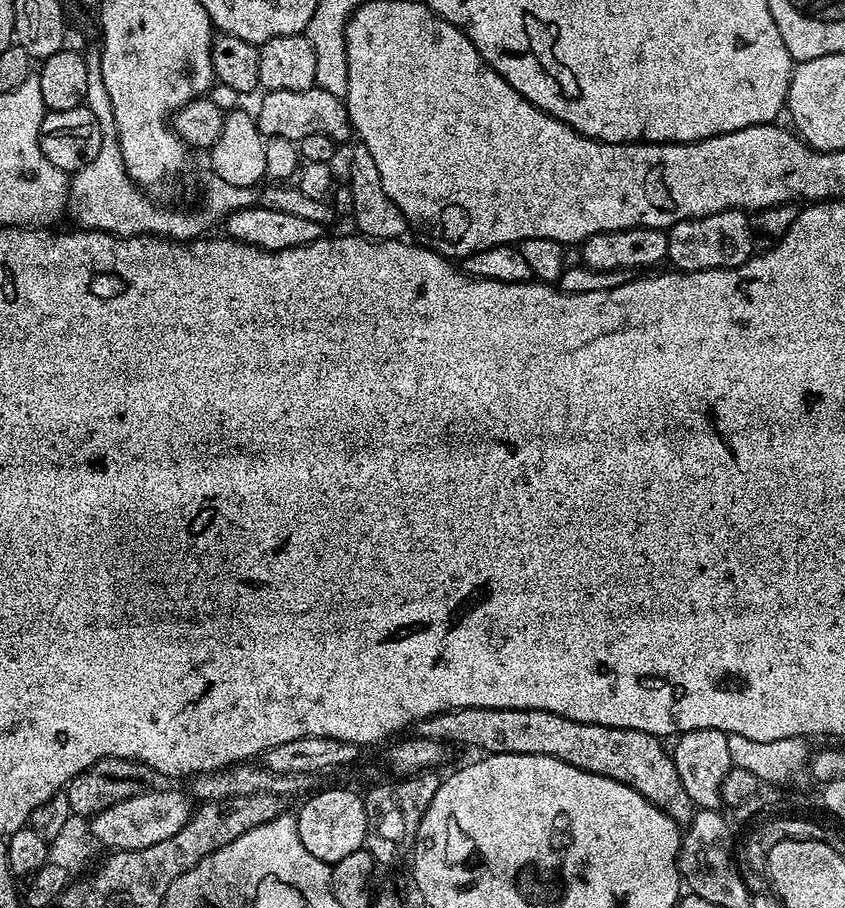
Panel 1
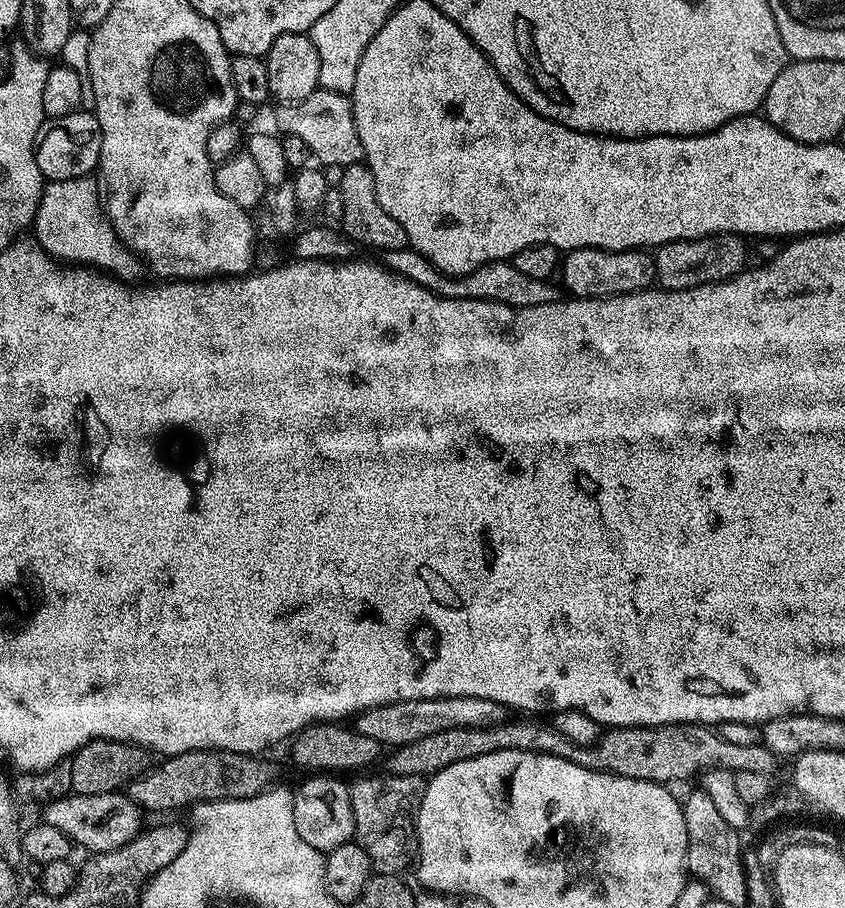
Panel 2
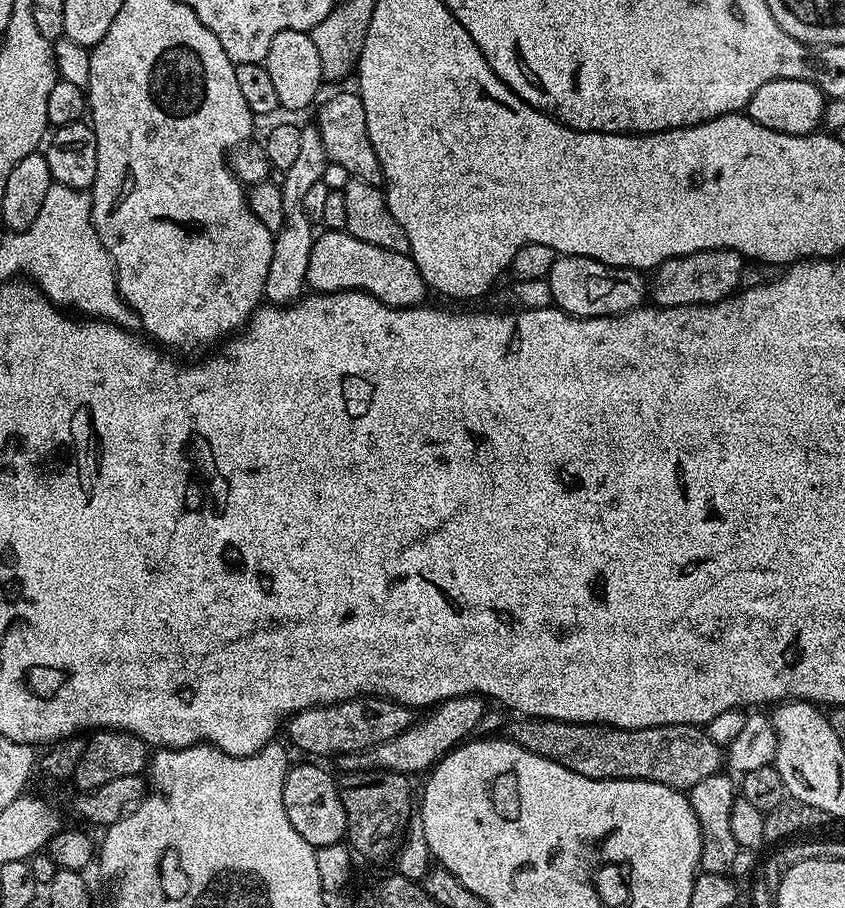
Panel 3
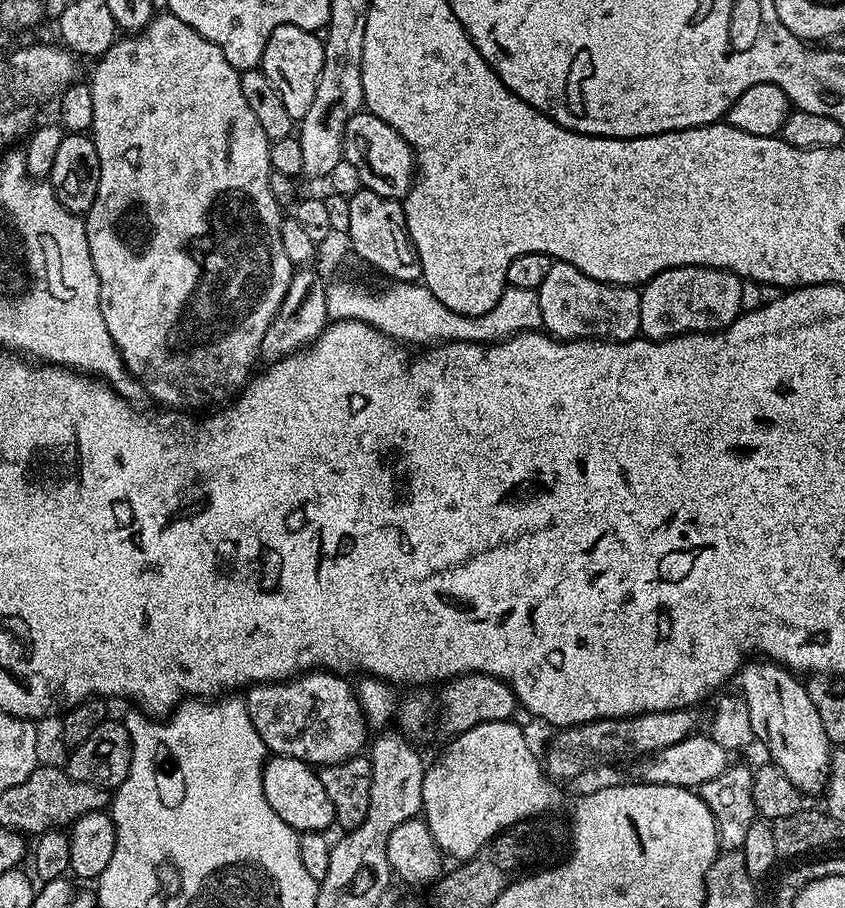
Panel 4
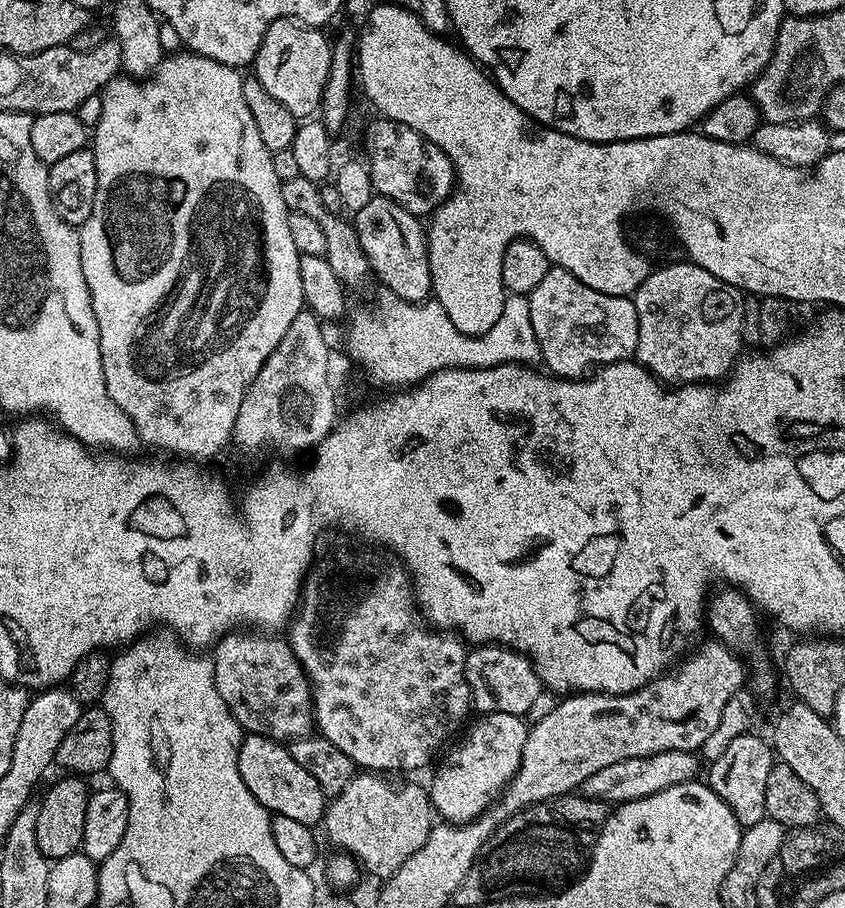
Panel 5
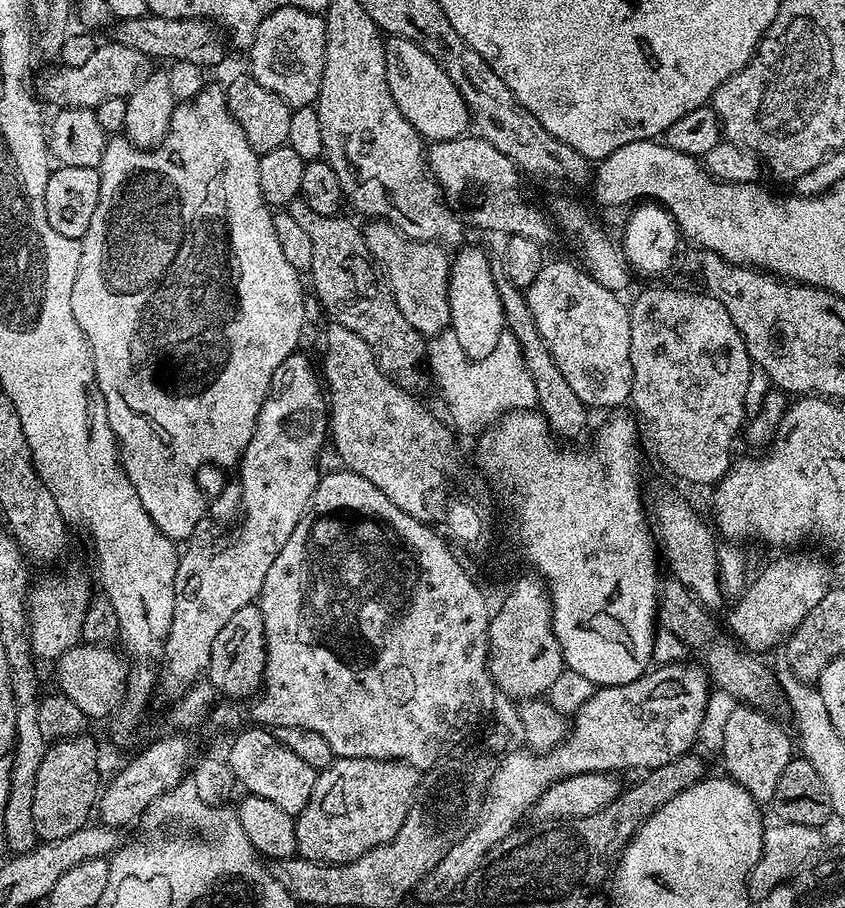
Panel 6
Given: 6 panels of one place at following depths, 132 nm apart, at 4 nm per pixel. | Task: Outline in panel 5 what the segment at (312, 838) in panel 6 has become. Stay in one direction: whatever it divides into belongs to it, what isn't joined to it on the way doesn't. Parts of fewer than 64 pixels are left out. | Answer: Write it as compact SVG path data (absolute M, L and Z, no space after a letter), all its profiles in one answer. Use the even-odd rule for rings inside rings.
M367 770L352 777L339 795L331 797L324 809L322 829L333 849L354 857L365 873L379 878L393 876L432 833L434 809L427 787L420 784L391 784L391 779Z

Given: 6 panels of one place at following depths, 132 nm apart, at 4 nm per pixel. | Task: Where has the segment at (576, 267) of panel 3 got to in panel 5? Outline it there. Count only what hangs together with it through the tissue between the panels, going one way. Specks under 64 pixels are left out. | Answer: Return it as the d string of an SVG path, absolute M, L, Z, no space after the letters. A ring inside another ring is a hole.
M554 266L527 298L534 336L541 347L541 361L553 377L579 380L593 370L603 370L608 364L623 364L635 357L638 310L632 296L590 290L586 282L578 282L565 268Z

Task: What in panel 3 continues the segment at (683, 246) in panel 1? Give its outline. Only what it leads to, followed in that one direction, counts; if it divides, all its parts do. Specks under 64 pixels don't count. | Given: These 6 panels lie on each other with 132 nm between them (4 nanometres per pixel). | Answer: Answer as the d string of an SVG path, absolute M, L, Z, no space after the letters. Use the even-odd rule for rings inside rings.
M733 248L702 250L698 254L670 258L655 269L656 284L654 280L654 287L650 292L651 303L662 308L714 306L719 300L729 299L741 287L744 264L746 265L745 257Z

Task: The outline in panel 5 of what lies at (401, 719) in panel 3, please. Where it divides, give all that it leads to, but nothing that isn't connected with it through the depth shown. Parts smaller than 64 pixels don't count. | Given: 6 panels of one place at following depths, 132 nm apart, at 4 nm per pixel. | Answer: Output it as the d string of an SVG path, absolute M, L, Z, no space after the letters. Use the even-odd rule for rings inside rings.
M260 630L229 631L215 645L216 656L211 657L211 662L218 694L222 694L222 702L226 702L230 714L240 723L241 729L254 736L271 736L274 740L291 742L313 731L312 693L308 677L304 675L298 658L292 652L291 644L287 639L280 637L279 640L276 636L279 635L265 634Z

